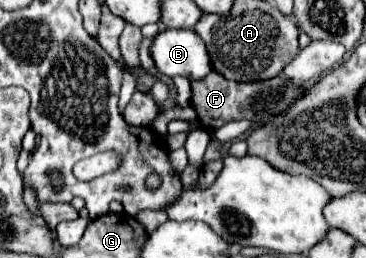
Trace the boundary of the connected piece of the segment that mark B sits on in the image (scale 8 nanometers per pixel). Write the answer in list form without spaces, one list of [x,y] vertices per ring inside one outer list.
[[[159,31],[151,43],[151,59],[155,67],[167,77],[203,79],[211,73],[211,61],[205,43],[195,31]]]

